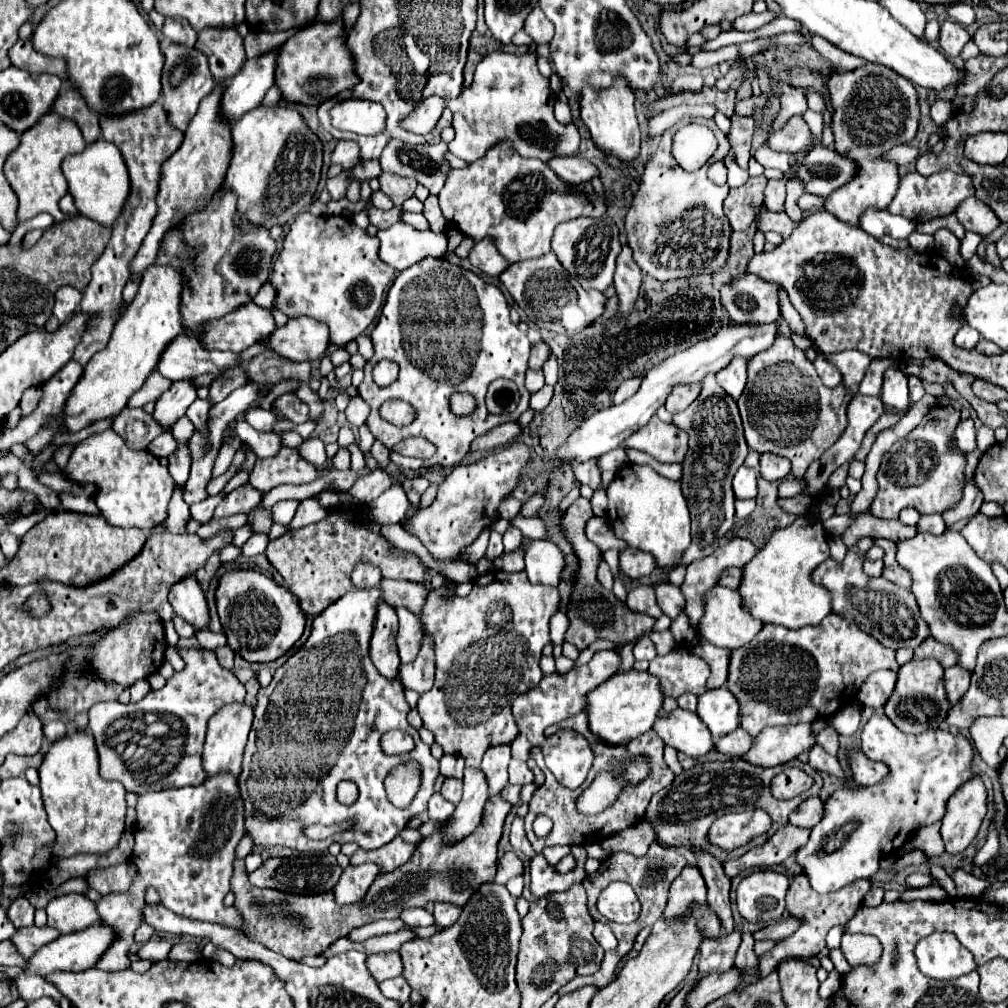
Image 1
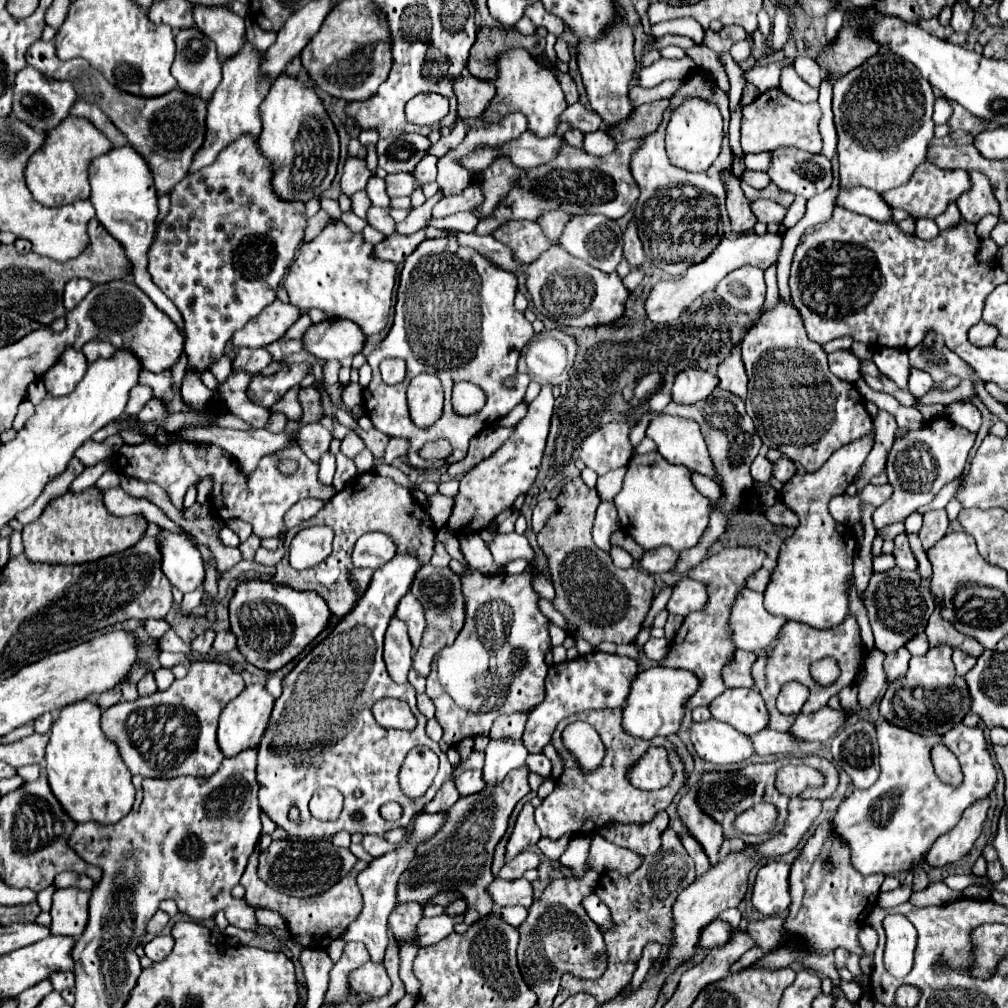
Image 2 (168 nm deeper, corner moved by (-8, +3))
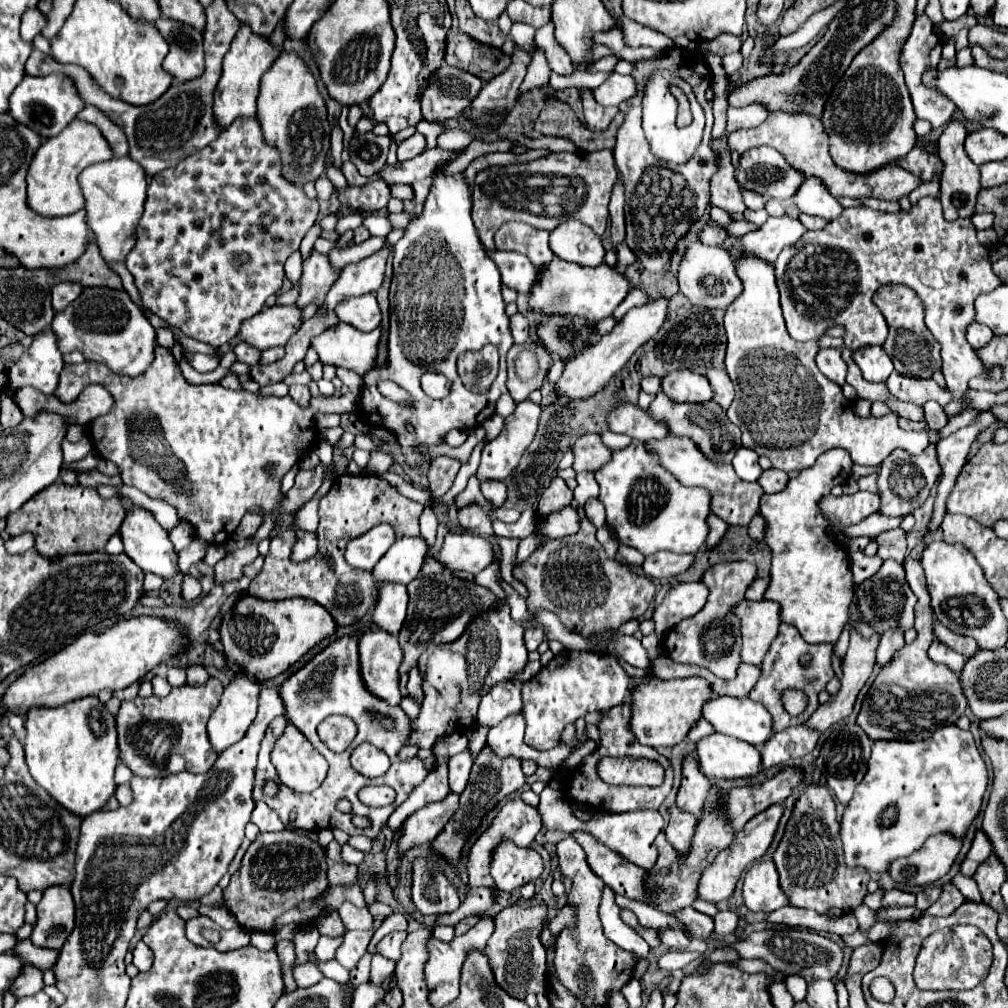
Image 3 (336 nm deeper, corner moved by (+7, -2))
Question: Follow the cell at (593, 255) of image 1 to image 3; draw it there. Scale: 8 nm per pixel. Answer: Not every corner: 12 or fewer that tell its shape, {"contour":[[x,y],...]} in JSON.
{"contour":[[577,219],[555,227],[549,247],[557,257],[597,267],[601,239]]}

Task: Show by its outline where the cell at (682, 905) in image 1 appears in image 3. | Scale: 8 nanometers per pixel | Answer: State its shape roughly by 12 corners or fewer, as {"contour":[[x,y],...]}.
{"contour":[[673,807],[665,829],[677,853],[689,853],[695,817]]}

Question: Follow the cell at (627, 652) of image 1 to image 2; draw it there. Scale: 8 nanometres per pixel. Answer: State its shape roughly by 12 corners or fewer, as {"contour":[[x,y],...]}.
{"contour":[[673,586],[655,595],[644,620],[644,628],[650,628],[654,616],[666,608]]}

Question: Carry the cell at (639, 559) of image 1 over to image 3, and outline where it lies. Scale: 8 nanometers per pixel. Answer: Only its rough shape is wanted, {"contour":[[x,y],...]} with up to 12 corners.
{"contour":[[657,551],[641,565],[649,579],[687,571],[693,555]]}

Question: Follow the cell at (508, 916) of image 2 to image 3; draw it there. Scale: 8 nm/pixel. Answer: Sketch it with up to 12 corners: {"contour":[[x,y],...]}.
{"contour":[[493,917],[451,943],[433,939],[425,965],[429,1003],[445,1007],[459,993],[469,949],[485,949]]}

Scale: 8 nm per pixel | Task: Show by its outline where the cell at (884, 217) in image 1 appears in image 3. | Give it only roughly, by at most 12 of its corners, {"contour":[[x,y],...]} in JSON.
{"contour":[[805,179],[793,203],[799,211],[833,221],[839,199],[817,181]]}

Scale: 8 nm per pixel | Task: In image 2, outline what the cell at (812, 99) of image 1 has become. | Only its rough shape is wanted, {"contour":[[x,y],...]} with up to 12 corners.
{"contour":[[796,58],[796,74],[818,88],[822,72],[812,58]]}

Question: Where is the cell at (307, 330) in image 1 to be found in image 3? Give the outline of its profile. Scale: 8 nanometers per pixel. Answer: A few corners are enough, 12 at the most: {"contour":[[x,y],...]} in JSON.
{"contour":[[347,323],[317,335],[323,365],[363,375],[375,363],[379,329]]}

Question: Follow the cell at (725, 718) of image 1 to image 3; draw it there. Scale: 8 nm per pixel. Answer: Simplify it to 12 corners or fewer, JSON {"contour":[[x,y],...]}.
{"contour":[[713,697],[703,717],[715,731],[761,745],[771,715],[749,697]]}

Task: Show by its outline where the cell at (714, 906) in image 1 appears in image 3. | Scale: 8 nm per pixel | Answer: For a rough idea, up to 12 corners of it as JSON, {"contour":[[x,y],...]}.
{"contour":[[695,753],[683,761],[683,783],[677,807],[701,813],[709,795],[709,781],[699,771]]}

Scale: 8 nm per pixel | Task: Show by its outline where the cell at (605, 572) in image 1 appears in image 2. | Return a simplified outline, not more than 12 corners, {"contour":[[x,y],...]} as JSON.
{"contour":[[602,502],[594,520],[594,542],[610,550],[618,528],[614,502]]}

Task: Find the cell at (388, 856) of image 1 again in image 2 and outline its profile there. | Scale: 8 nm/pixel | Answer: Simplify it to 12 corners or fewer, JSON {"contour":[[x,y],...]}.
{"contour":[[364,836],[362,846],[370,856],[380,858],[398,848],[380,836]]}

